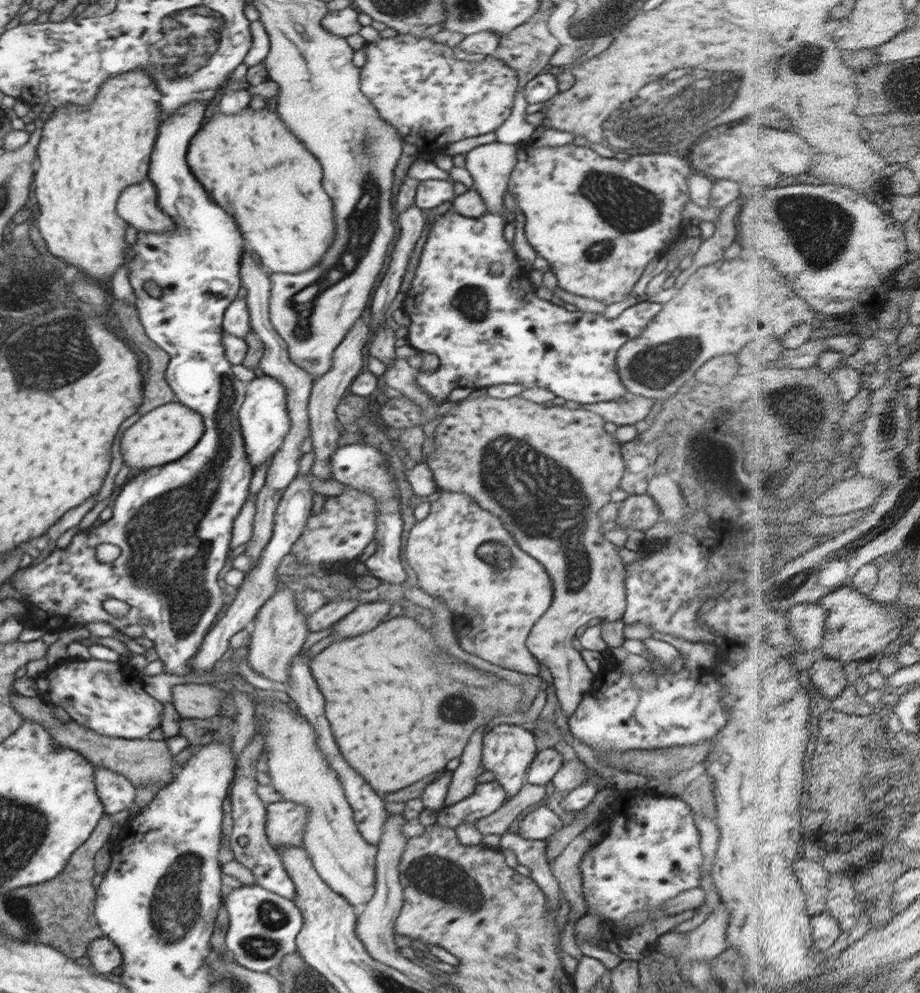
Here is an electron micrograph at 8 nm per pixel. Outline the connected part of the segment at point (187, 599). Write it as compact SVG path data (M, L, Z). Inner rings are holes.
M206 101L186 103L159 125L147 176L157 188L159 209L173 220L175 227L161 233L138 232L136 242L130 245L135 258L126 262L127 277L136 295L135 305L146 335L170 356L167 383L178 403L203 416L204 434L182 458L131 475L114 500L113 515L109 520L79 531L68 547L56 547L42 562L14 573L11 578L12 587L23 596L27 608L22 617L25 626L31 623L56 631L58 628L83 627L87 622L108 622L132 638L145 636L152 640L160 661L164 662L164 673L178 676L188 674L187 662L195 655L223 607L222 590L216 576L226 564L233 524L247 501L254 473L239 423L247 384L234 376L233 365L226 359L221 342L224 311L240 292L241 256L247 245L234 216L208 196L208 191L193 175L186 160L190 139L203 126L200 122L206 107ZM149 280L162 288L160 297L152 297L144 290L144 282ZM98 544L115 544L120 548L120 556L114 562L99 562L96 558ZM108 598L124 600L130 607L129 612L122 618L114 618L102 605ZM30 607L31 619L26 616ZM143 618L149 620L147 626L141 623Z

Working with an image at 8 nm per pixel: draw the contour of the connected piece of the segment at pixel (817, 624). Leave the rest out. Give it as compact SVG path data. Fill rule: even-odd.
M808 601L795 605L788 611L791 620L790 632L794 638L800 640L805 651L822 649L830 611L820 602Z

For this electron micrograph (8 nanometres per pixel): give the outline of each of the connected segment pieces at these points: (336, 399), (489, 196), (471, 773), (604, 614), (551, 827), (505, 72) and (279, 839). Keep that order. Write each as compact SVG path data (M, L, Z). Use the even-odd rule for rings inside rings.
M367 312L363 313L332 355L332 368L330 368L330 371L326 372L316 382L313 382L310 399L308 400L308 414L315 461L310 474L318 480L334 480L329 460L338 448L337 442L340 437L334 424L337 420L335 410L342 398L349 393L349 386L352 385L352 382L366 369L366 359L364 354L362 354L362 350L364 350L366 342L371 338L371 330L372 328L369 326L367 319Z
M492 142L466 153L465 168L474 179L472 188L479 192L488 213L503 214L503 196L518 162L518 144Z
M490 719L478 730L474 731L474 738L471 738L468 746L464 748L464 754L461 754L460 758L460 765L452 772L448 792L443 800L443 807L452 806L475 791L478 784L476 777L481 772L484 728L486 728L489 721Z
M472 392L442 417L434 434L435 454L427 461L438 490L464 493L483 509L500 516L508 532L516 536L518 546L547 570L553 584L553 599L549 609L532 627L527 647L538 661L549 668L559 706L568 717L578 708L583 694L591 689L598 675L588 669L580 651L574 649L572 640L594 618L620 621L627 605L625 564L618 555L620 547L609 542L600 532L604 523L600 510L610 502L610 492L619 488L625 472L621 444L605 431L605 424L606 421L598 414L584 408L569 410L554 405L544 408L518 396L494 399L482 392L481 396L474 398ZM546 504L552 504L552 512L546 510Z
M541 804L524 817L517 834L526 840L546 841L556 829L562 827L560 818L550 808Z
M400 34L391 38L381 38L376 42L367 43L365 48L366 63L361 67L361 91L366 95L366 98L376 107L380 112L380 118L384 118L385 122L394 127L394 130L400 135L403 143L416 145L418 152L425 153L428 158L434 158L439 154L441 148L446 148L450 143L455 143L467 138L482 136L488 132L495 132L500 128L512 112L515 94L519 88L519 78L517 72L510 66L506 65L504 61L498 59L498 55L486 55L482 58L482 62L464 62L464 60L456 60L456 58L444 58L438 52L442 52L442 43L436 42L430 37L417 37L414 35Z
M280 800L267 805L264 828L270 846L277 853L282 848L302 847L308 812L308 807L290 801Z

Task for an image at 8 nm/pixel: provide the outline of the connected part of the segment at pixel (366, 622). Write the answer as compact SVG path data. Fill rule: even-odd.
M379 599L357 605L352 612L349 612L350 614L333 625L329 636L334 636L334 640L344 640L344 638L368 632L382 622L382 618L392 610L393 604Z

